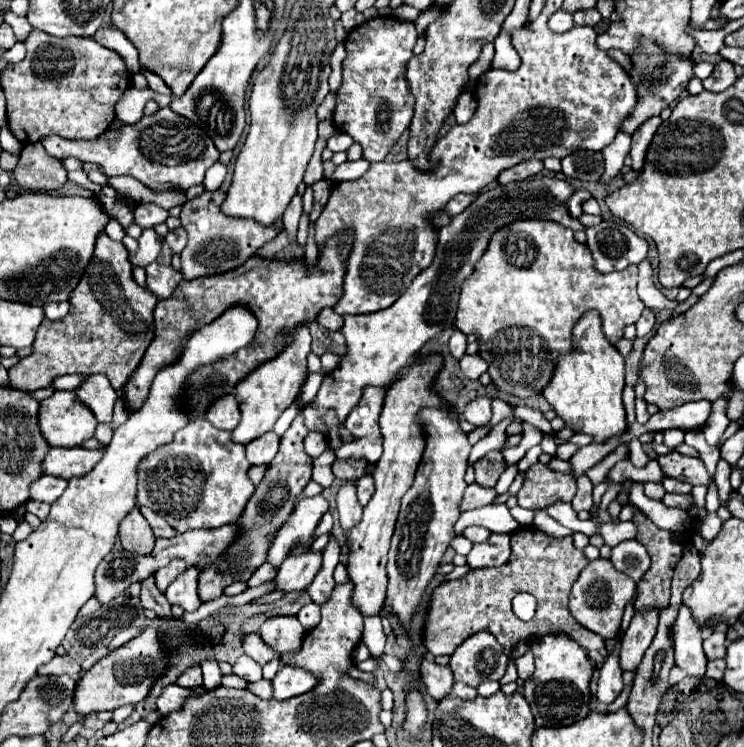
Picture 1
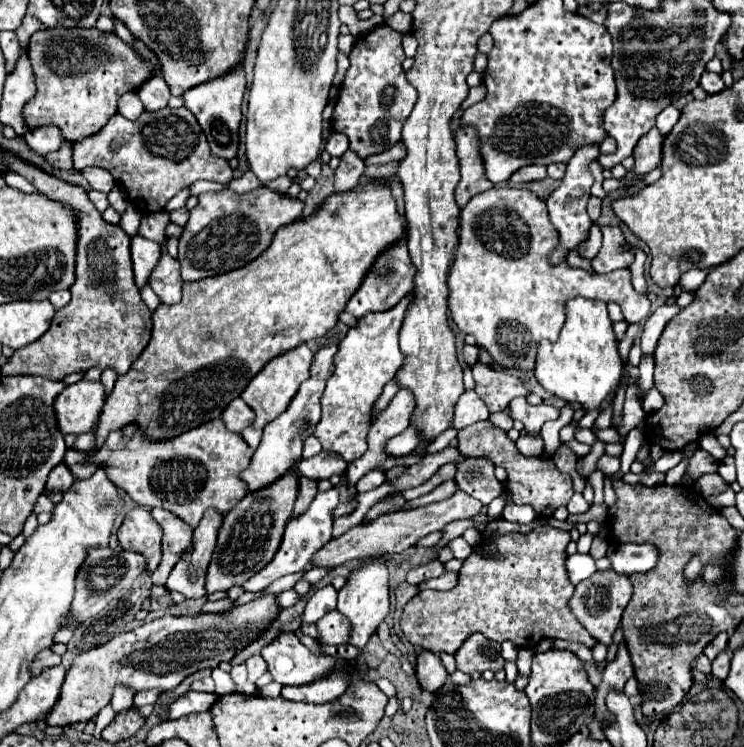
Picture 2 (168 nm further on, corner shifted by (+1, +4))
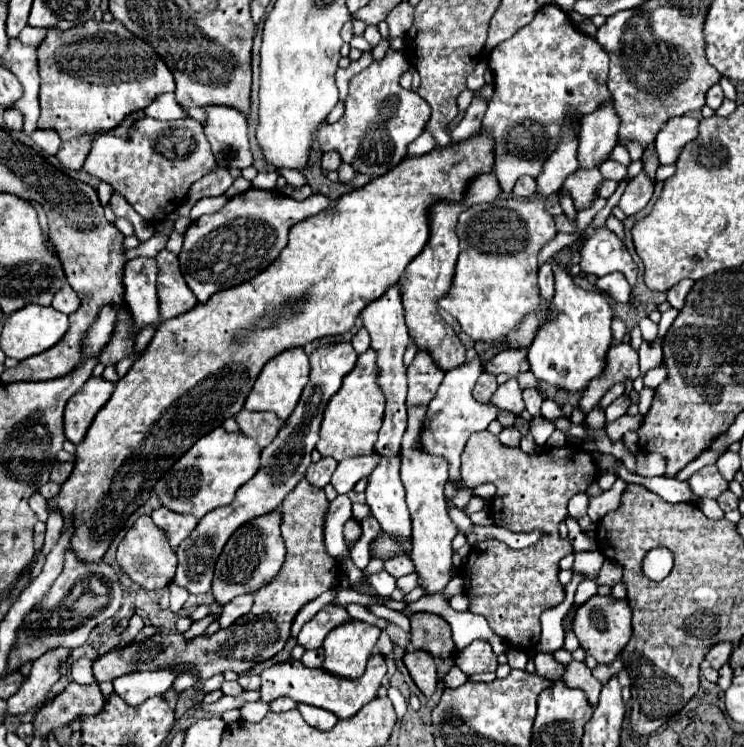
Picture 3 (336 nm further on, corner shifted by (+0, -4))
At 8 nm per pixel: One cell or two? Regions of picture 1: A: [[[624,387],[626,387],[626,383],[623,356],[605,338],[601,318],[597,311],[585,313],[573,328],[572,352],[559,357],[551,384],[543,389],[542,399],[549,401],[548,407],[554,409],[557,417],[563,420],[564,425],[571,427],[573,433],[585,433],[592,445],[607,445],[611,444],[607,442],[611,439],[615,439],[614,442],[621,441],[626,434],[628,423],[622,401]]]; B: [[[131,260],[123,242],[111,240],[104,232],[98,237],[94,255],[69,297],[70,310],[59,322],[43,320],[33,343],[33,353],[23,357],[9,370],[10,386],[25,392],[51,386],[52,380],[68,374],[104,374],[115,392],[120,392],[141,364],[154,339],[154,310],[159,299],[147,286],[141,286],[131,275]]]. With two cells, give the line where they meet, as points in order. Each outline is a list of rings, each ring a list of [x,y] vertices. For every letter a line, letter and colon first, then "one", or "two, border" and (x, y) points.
A: one
B: one

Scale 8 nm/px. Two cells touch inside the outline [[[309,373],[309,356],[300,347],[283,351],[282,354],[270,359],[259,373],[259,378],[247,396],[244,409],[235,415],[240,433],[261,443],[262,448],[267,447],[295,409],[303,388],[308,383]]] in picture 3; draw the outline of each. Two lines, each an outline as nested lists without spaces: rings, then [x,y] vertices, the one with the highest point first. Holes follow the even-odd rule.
[[[296,347],[283,351],[282,354],[270,359],[266,366],[263,367],[259,378],[255,381],[254,386],[245,400],[244,408],[252,412],[271,412],[277,415],[279,419],[285,421],[296,407],[303,388],[308,383],[310,373],[309,356],[304,349]]]
[[[245,408],[235,415],[235,422],[240,433],[261,443],[262,448],[273,441],[281,426],[285,424],[285,421],[271,412],[252,412],[246,411]]]

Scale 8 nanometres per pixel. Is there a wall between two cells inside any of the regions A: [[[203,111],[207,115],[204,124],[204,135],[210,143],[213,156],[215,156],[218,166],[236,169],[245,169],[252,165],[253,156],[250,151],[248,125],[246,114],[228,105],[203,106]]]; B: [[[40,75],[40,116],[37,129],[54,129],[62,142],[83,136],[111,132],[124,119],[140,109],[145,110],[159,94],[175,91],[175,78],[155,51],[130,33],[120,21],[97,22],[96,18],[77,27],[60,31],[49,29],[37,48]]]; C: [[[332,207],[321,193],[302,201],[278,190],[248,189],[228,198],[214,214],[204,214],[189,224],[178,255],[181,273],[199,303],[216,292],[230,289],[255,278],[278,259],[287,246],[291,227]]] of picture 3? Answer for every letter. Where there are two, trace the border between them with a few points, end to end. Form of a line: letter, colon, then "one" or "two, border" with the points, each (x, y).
A: one
B: one
C: one

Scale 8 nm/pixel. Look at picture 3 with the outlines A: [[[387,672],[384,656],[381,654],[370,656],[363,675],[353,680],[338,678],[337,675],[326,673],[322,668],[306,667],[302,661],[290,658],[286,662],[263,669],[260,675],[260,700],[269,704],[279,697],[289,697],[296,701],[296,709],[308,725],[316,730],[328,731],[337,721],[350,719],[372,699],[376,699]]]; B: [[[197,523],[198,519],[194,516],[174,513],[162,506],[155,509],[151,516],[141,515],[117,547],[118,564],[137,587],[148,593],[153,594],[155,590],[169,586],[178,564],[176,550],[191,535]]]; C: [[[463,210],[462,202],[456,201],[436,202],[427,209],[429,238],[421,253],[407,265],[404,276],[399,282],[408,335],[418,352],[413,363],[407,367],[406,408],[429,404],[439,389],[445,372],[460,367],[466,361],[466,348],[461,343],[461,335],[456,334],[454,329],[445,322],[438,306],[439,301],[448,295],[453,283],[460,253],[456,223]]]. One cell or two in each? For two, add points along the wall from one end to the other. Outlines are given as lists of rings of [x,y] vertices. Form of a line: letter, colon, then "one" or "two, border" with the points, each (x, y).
A: two, border (298, 704), (300, 702), (307, 702), (311, 705), (321, 706), (329, 710), (339, 720)
B: two, border (150, 516), (152, 521), (164, 533), (166, 541), (175, 552)
C: two, border (418, 352), (424, 351), (444, 372)

